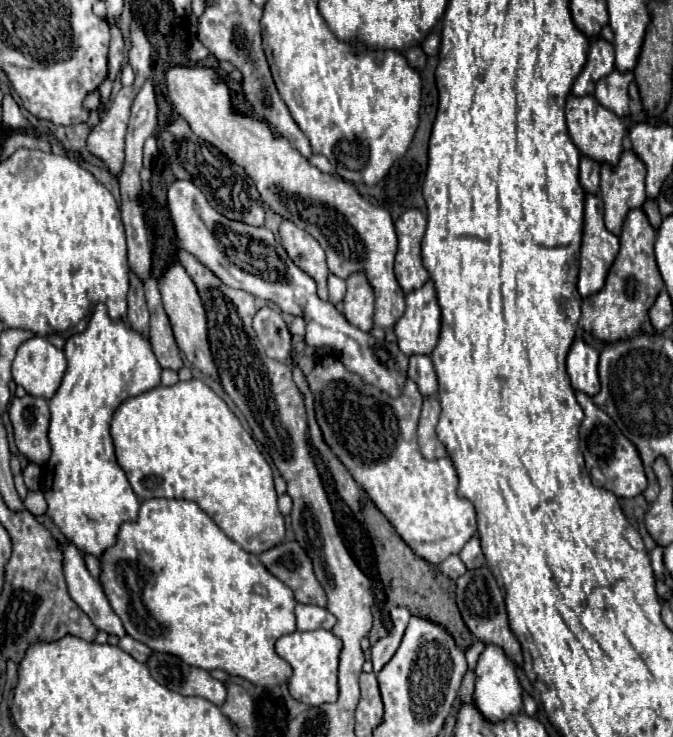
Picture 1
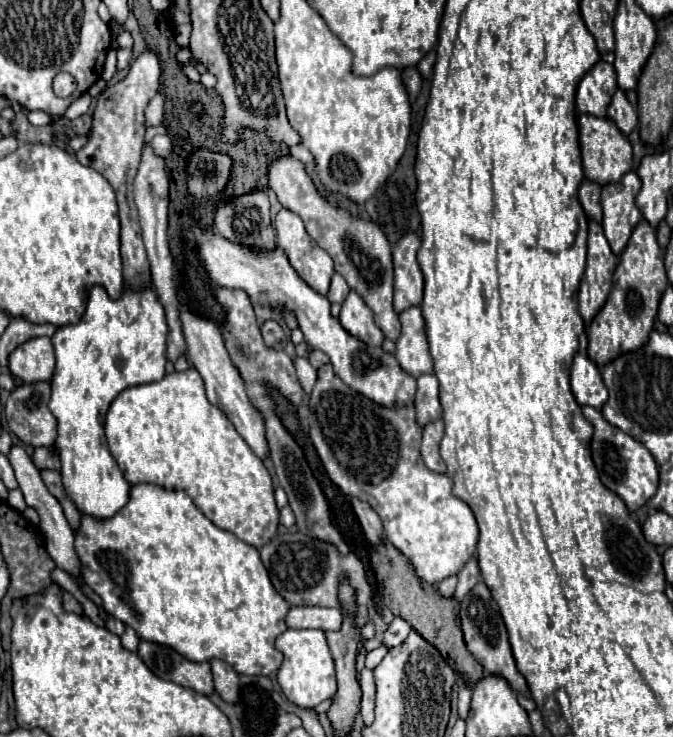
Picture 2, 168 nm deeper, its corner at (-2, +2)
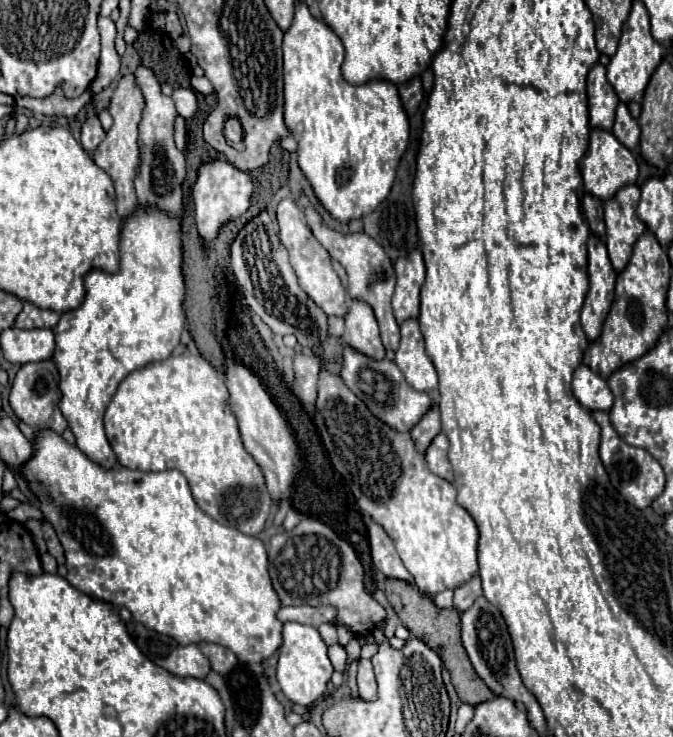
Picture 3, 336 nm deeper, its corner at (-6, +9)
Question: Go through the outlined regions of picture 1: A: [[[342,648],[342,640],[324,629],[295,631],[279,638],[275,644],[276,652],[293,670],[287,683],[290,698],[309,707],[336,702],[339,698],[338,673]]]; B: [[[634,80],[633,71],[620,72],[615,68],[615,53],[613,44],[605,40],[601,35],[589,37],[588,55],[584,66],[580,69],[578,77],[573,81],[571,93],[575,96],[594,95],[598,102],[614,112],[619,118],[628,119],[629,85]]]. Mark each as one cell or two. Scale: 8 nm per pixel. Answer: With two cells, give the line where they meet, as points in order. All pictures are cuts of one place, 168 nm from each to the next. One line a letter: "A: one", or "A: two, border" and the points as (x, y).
A: one
B: two, border (614, 69), (595, 84), (594, 94)

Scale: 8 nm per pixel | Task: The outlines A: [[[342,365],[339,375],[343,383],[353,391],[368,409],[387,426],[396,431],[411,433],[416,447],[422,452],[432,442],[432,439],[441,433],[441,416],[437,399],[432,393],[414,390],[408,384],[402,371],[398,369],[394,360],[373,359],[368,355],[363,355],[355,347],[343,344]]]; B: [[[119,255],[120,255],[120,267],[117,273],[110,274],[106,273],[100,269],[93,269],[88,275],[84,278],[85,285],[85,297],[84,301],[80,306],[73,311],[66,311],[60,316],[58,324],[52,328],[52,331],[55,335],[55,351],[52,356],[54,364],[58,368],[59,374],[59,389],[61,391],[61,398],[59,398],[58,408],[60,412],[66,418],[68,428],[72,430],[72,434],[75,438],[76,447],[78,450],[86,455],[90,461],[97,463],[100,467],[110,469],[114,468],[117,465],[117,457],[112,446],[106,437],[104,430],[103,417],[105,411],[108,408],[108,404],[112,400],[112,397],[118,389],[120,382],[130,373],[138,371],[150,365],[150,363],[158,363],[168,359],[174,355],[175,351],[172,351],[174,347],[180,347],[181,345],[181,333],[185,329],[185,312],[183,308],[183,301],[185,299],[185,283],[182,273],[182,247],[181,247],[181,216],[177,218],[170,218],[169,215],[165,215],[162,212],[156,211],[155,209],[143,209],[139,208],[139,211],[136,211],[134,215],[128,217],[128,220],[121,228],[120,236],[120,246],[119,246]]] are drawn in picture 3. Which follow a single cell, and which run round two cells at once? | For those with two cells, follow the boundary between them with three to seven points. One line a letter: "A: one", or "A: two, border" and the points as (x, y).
A: two, border (434, 397), (429, 407), (409, 431)
B: one

